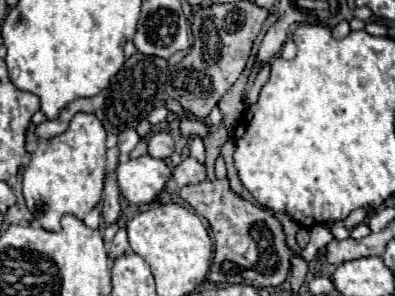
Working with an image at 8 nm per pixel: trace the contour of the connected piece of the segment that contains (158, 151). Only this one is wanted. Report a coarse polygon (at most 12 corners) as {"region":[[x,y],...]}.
{"region":[[156,133],[148,139],[148,153],[168,159],[174,153],[170,133]]}

